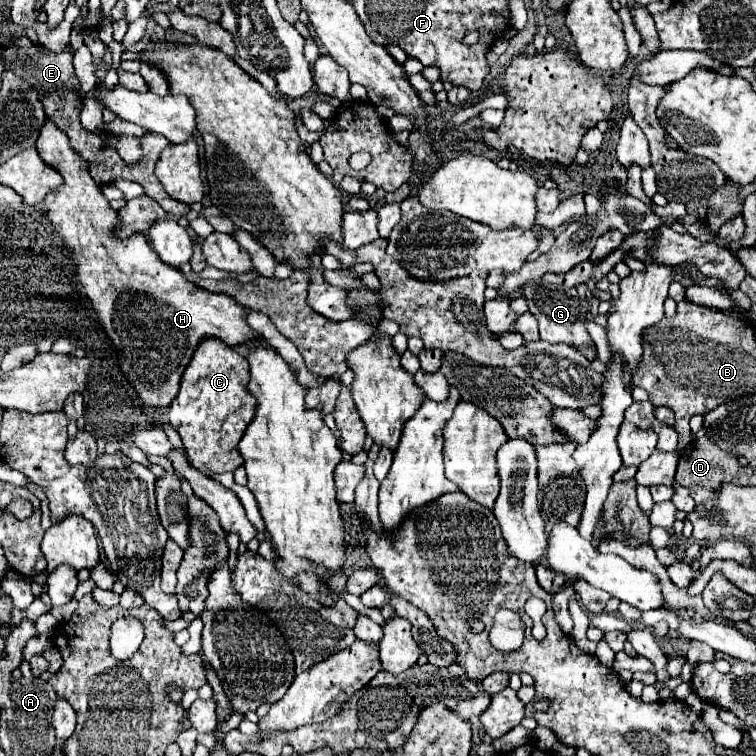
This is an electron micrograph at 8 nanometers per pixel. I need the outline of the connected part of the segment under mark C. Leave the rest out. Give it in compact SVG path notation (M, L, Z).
M202 339L180 381L180 391L170 405L170 425L180 433L188 461L202 473L234 471L242 465L238 441L254 417L256 399L246 391L248 361L220 339Z

